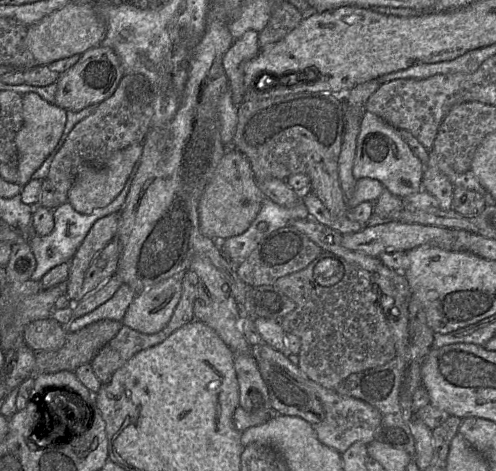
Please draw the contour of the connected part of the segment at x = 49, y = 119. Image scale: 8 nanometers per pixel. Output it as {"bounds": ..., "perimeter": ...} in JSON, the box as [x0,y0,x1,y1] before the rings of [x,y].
{"bounds":[15,93,67,186],"perimeter":[[[35,93],[23,95],[23,118],[23,126],[15,137],[19,164],[18,184],[20,186],[24,186],[32,180],[33,174],[56,148],[63,136],[67,121],[65,109],[48,103]]]}

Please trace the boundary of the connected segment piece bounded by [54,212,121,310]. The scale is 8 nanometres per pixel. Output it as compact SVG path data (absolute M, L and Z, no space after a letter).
M120 212L112 213L97 220L81 246L71 260L66 293L55 302L55 309L60 310L77 302L77 296L83 286L84 277L94 258L116 237Z

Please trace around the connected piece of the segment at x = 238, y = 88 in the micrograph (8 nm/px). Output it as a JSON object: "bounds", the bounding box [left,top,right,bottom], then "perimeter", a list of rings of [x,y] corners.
{"bounds":[223,30,260,107],"perimeter":[[[249,30],[234,40],[223,58],[223,68],[227,75],[233,103],[239,107],[244,102],[244,67],[260,51],[259,32]]]}

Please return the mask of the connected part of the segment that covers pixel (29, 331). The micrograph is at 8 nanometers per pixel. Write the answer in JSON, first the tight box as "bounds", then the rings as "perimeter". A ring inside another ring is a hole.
{"bounds":[23,317,67,352],"perimeter":[[[50,317],[28,324],[24,329],[23,339],[35,352],[54,351],[63,346],[66,334],[67,328]]]}

